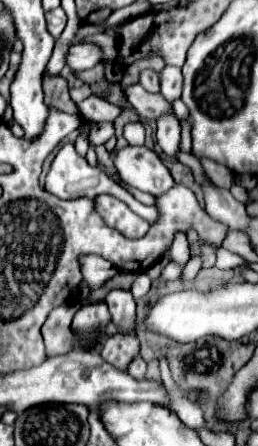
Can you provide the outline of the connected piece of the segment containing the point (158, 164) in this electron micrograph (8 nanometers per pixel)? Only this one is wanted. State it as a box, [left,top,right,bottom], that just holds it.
[114,147,174,197]

